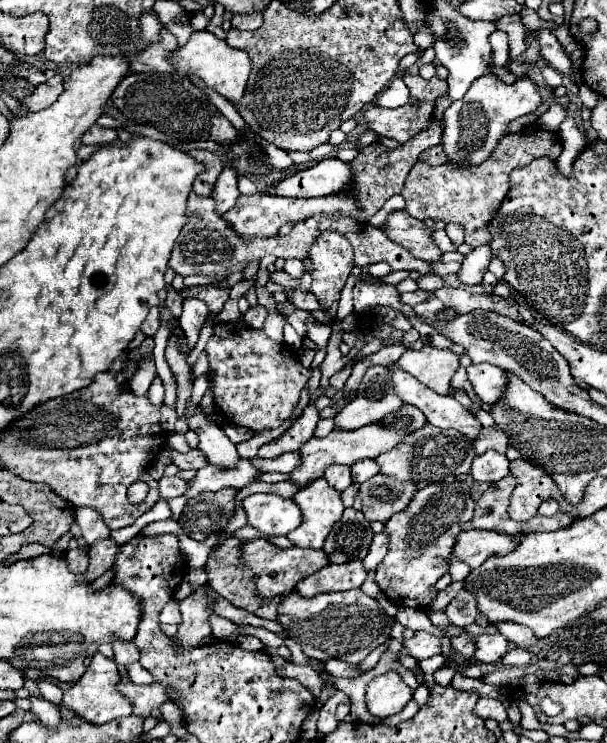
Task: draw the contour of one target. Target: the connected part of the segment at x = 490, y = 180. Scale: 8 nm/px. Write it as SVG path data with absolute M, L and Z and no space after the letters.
M540 126L526 128L516 134L506 134L500 144L492 150L492 156L484 164L460 166L444 164L444 166L428 166L424 162L416 162L410 174L406 176L402 196L406 200L406 212L418 220L424 218L440 218L444 222L462 224L466 230L466 244L478 248L488 244L490 232L488 224L508 194L508 176L514 168L530 164L534 158L552 158L556 160L562 154L562 140L556 132L546 132Z

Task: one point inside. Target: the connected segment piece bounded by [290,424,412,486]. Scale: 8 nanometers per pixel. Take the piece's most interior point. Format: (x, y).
(338, 447)

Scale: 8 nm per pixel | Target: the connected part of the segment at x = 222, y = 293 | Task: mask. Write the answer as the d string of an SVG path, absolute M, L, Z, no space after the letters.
M208 284L208 286L190 286L180 290L180 296L186 298L198 298L204 300L208 304L210 314L218 314L222 312L226 300L228 300L228 288L222 288L218 284Z

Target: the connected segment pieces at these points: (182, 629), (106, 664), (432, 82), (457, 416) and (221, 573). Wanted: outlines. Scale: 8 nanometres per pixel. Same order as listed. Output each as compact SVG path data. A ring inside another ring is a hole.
M202 586L180 602L180 610L184 622L178 626L178 638L174 640L182 648L196 648L198 644L202 644L204 636L212 634L212 626L208 620L214 614L214 600Z
M96 652L92 656L92 662L86 668L84 676L78 680L78 684L64 692L64 702L62 704L66 708L70 708L74 714L78 714L80 718L84 718L84 720L88 720L92 724L106 724L112 718L130 716L132 714L132 702L116 688L118 680L120 680L120 674L118 674L116 662L102 656L100 652Z
M404 76L404 84L410 90L410 102L406 106L400 106L400 108L380 108L380 106L372 106L370 110L366 110L362 114L362 122L366 122L366 126L370 130L376 130L384 138L394 138L400 144L404 144L406 140L410 140L412 136L416 136L424 128L428 128L428 124L432 120L432 112L434 112L436 100L448 92L446 80L442 80L438 76L434 76L430 80L424 80L422 76Z
M390 364L388 370L390 370L392 382L394 382L396 394L406 404L412 404L412 406L420 408L424 412L426 420L432 426L438 426L438 428L456 428L462 434L466 434L470 440L476 440L476 436L482 430L482 424L458 400L432 392L428 386L420 384L412 376L408 376L408 372L400 370L398 364Z
M228 538L214 554L210 554L208 564L204 566L208 572L208 584L214 592L220 592L220 596L226 598L228 602L232 602L236 608L248 610L260 618L276 620L280 600L284 600L284 596L288 596L288 594L280 594L272 600L260 600L260 596L256 596L256 580L252 580L252 572L248 572L248 568L244 564L240 564L240 544L244 544L244 540Z

